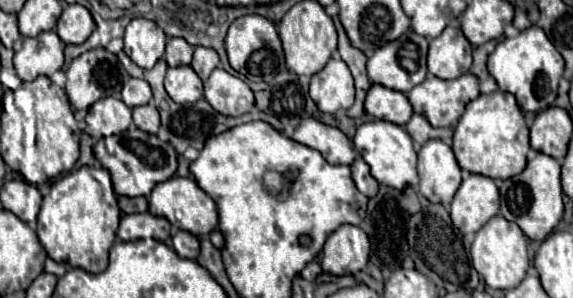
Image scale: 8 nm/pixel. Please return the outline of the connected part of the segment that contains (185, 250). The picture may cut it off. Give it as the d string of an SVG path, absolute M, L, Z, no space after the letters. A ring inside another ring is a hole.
M174 231L174 237L172 237L172 247L174 251L184 257L184 259L190 259L194 261L200 253L200 245L198 245L198 239L194 235L190 235L188 231Z

